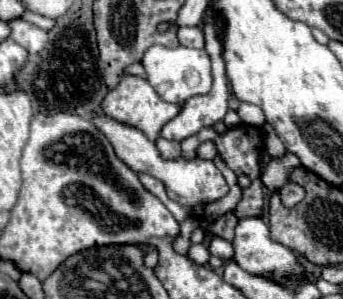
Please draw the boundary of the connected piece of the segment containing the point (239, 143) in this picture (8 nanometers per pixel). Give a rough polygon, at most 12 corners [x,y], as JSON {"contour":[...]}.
{"contour":[[257,126],[223,134],[203,128],[181,142],[185,158],[211,140],[223,162],[251,180],[261,176],[265,138]]}

